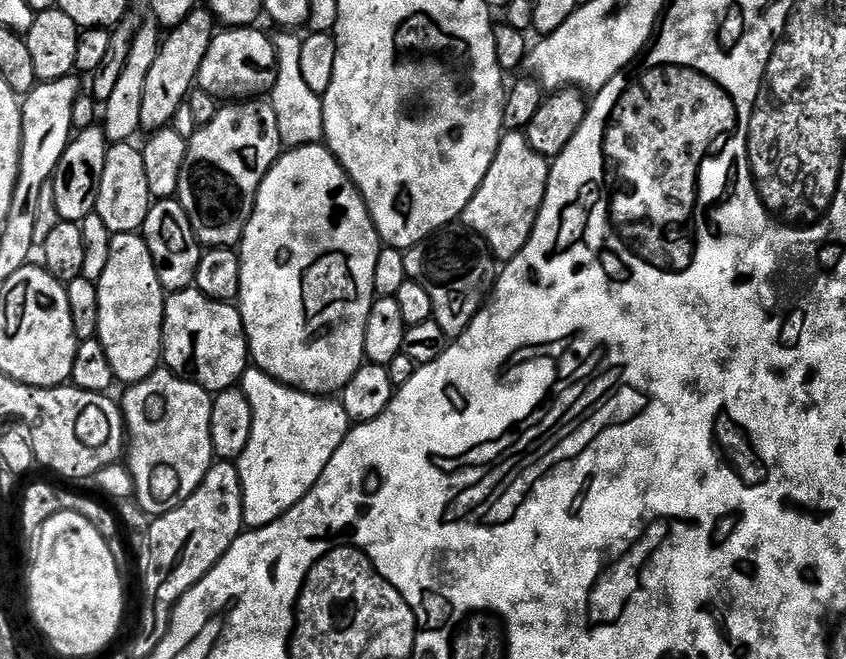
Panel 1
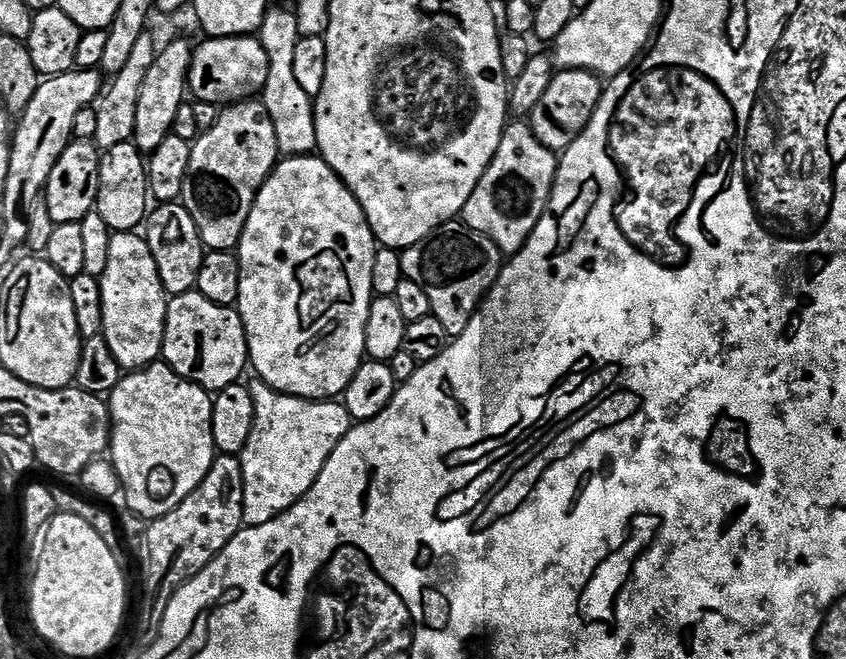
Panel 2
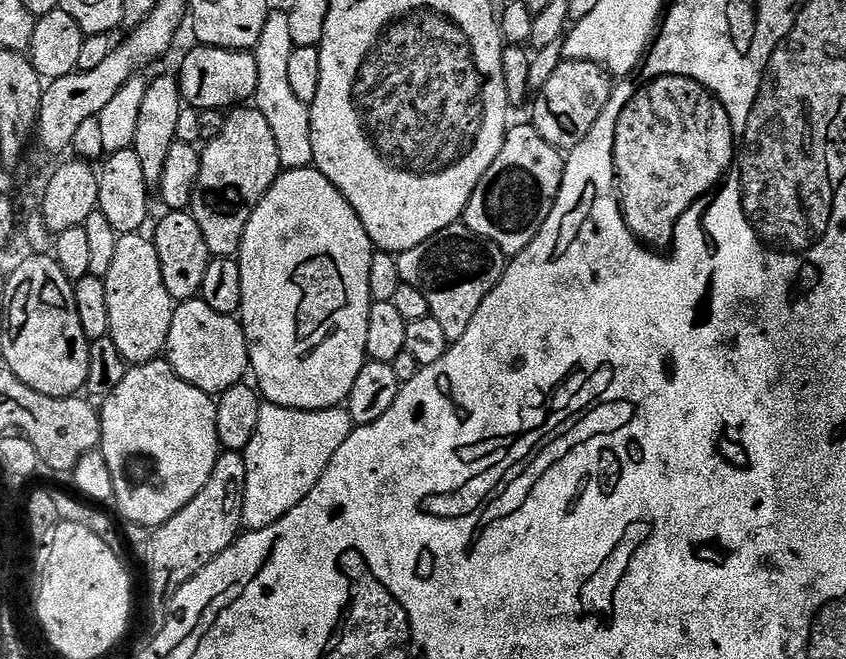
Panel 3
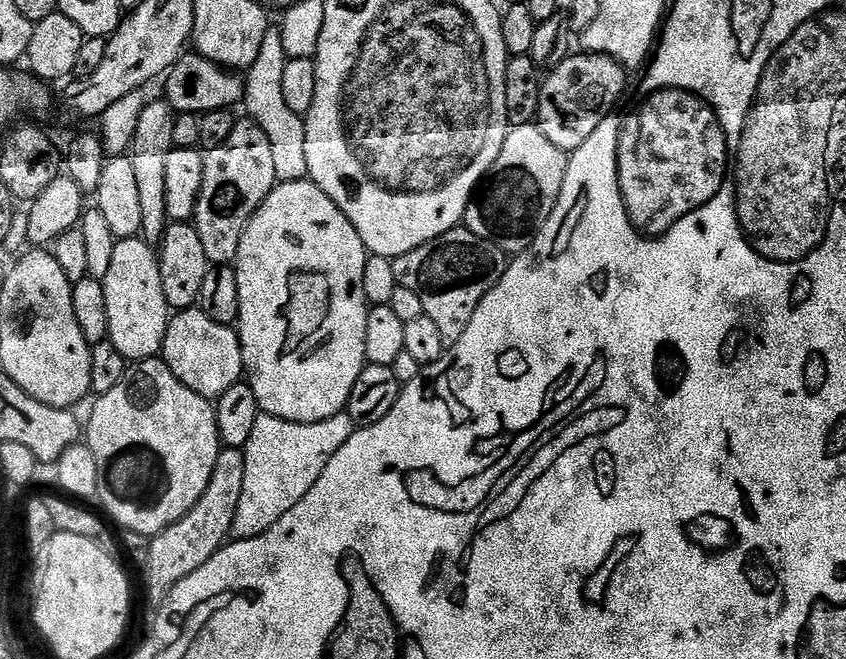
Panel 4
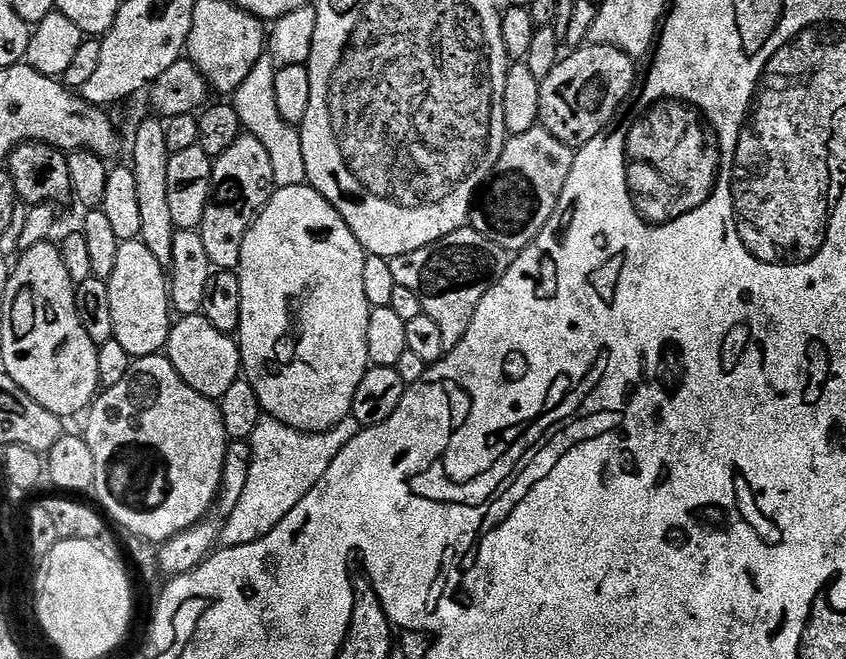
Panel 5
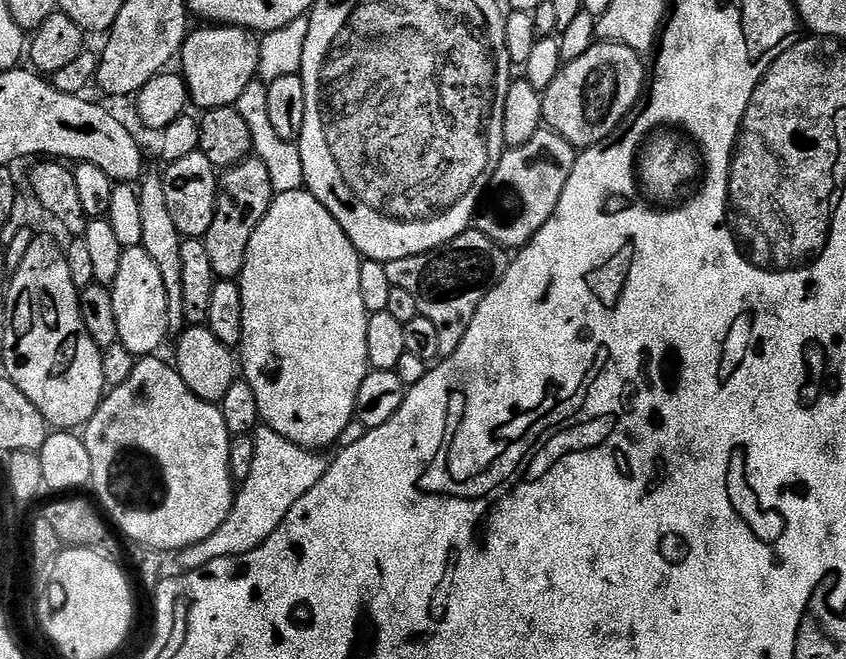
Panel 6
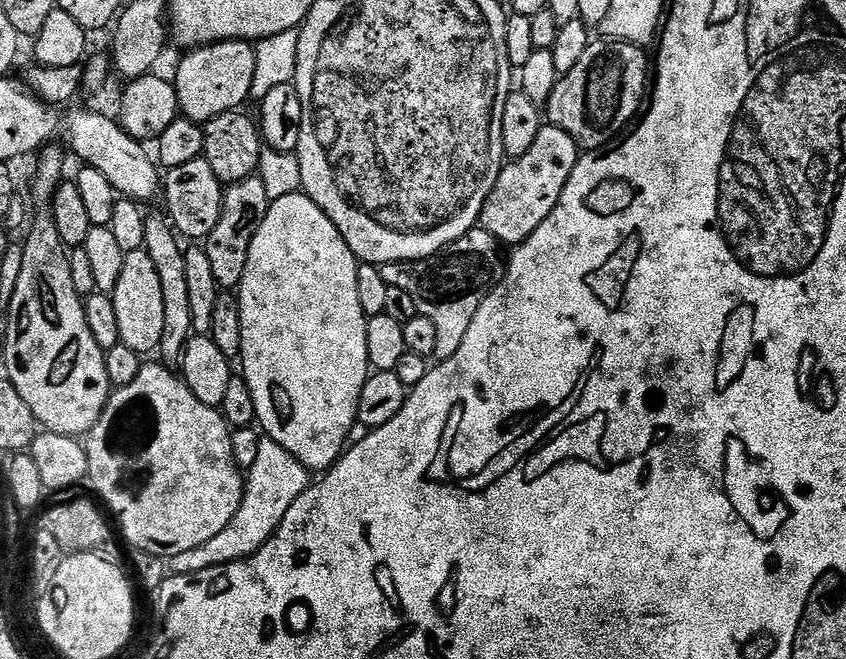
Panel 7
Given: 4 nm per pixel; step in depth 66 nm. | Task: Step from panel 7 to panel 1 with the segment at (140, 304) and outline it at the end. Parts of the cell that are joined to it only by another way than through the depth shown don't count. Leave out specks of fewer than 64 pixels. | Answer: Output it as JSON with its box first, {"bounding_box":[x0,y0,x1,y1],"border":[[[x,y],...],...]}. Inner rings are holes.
{"bounding_box":[96,232,166,385],"border":[[[140,232],[115,233],[110,242],[110,259],[98,281],[98,330],[96,335],[110,358],[121,385],[137,384],[154,374],[162,364],[164,351],[164,301],[166,293],[158,282],[150,246]]]}

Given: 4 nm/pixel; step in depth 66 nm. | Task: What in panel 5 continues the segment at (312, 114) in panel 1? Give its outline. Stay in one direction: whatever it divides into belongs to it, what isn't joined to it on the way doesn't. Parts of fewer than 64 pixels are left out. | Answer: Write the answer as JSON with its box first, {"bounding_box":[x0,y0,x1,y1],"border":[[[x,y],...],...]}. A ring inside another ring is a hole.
{"bounding_box":[230,56,307,188],"border":[[[261,56],[259,62],[250,70],[246,82],[238,86],[238,90],[231,97],[230,103],[235,108],[240,119],[241,129],[247,135],[258,138],[262,146],[266,146],[270,154],[270,163],[274,170],[274,182],[277,188],[298,186],[307,181],[306,158],[302,158],[302,138],[299,131],[282,118],[278,111],[278,101],[274,98],[274,78],[278,65],[271,56]]]}

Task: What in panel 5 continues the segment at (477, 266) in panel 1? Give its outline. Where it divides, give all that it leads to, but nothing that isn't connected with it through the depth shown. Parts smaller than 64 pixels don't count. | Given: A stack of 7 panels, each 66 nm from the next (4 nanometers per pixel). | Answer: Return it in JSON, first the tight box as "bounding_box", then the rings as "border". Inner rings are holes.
{"bounding_box":[390,226,510,350],"border":[[[465,226],[446,234],[422,250],[410,250],[410,254],[398,254],[390,259],[390,271],[394,273],[394,295],[390,297],[390,308],[402,317],[402,322],[410,322],[419,316],[434,318],[434,323],[442,330],[442,346],[445,350],[458,346],[474,322],[474,310],[478,302],[506,274],[510,263],[510,253],[498,242],[490,242],[470,226]]]}

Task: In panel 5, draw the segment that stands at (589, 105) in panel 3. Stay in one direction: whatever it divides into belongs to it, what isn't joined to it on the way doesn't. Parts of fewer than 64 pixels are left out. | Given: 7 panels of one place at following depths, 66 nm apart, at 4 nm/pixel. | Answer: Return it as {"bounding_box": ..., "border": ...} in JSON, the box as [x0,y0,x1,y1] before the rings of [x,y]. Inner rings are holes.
{"bounding_box":[540,42,638,150],"border":[[[588,42],[568,53],[540,82],[540,124],[547,132],[554,134],[558,142],[569,144],[574,150],[579,150],[586,142],[608,131],[610,125],[617,119],[618,113],[628,103],[628,98],[638,83],[638,64],[622,50],[605,44]]]}

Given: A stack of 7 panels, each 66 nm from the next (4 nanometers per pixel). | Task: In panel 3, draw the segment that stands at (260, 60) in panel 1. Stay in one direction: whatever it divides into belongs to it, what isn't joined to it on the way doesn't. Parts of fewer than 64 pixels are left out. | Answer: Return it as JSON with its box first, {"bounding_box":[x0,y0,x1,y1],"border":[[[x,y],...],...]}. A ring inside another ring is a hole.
{"bounding_box":[180,46,260,110],"border":[[[192,46],[180,64],[180,98],[187,107],[201,110],[232,110],[256,95],[260,64],[252,52]]]}

